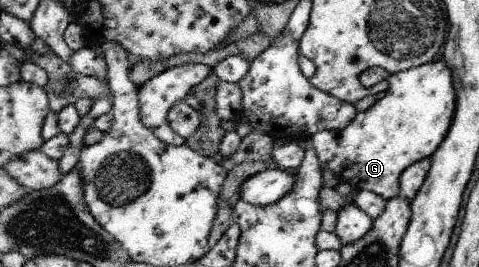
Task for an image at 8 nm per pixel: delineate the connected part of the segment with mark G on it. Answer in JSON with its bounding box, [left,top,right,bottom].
[309,60,455,200]

